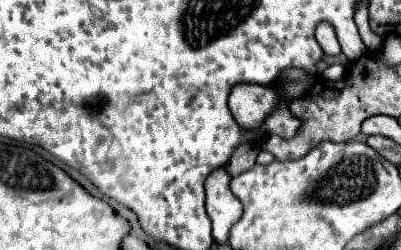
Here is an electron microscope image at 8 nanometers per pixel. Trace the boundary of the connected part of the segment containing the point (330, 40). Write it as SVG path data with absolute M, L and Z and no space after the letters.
M319 24L315 36L317 36L317 42L319 42L319 46L323 48L323 52L325 52L327 56L337 56L337 54L341 54L341 46L339 46L337 36L335 36L335 30L331 30L331 26Z

